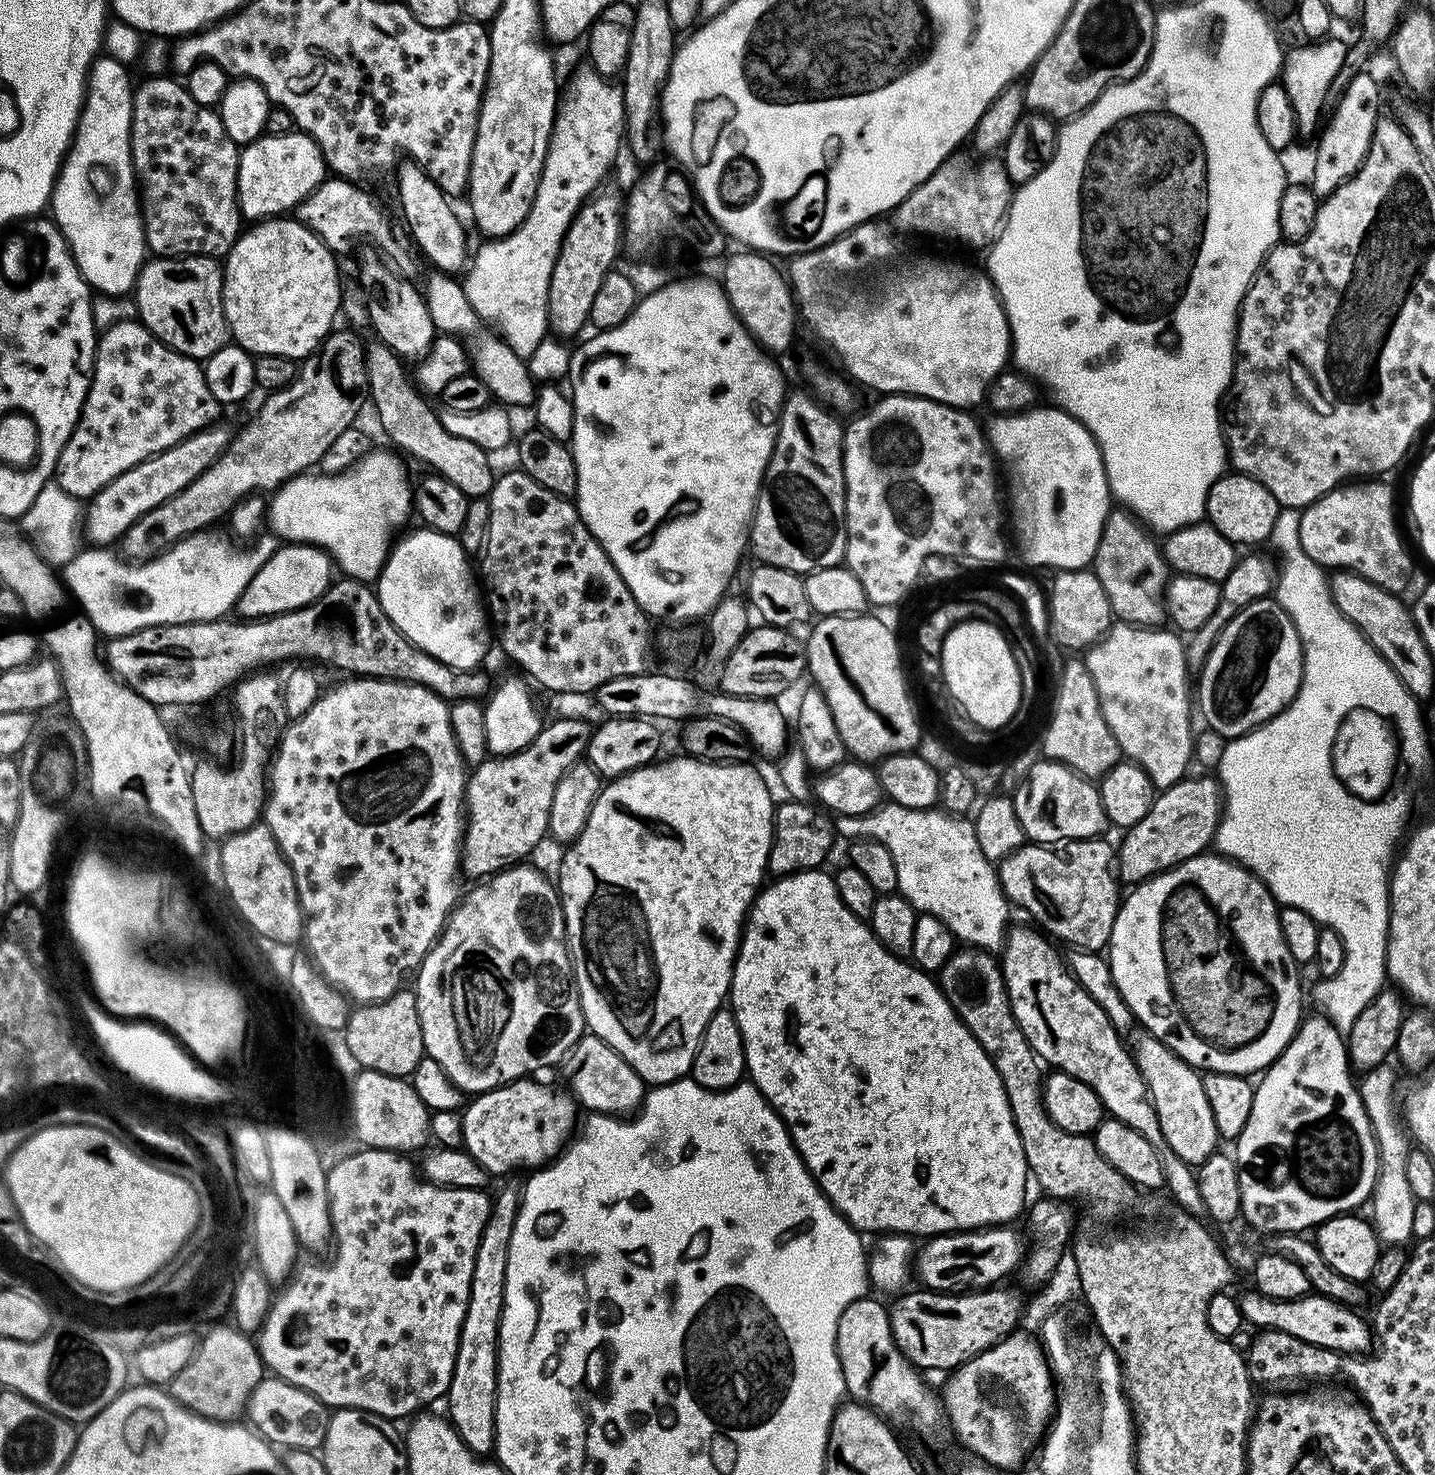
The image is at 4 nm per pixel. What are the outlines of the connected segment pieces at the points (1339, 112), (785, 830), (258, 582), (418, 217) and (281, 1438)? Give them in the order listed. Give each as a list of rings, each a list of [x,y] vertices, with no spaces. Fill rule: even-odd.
[[[1361,70],[1346,86],[1340,100],[1331,109],[1332,117],[1329,118],[1328,125],[1324,124],[1319,133],[1320,145],[1316,148],[1316,161],[1312,164],[1310,187],[1317,197],[1329,196],[1339,184],[1349,180],[1364,165],[1376,129],[1376,121],[1382,116],[1380,90],[1382,90],[1381,85],[1370,72]]]
[[[788,800],[775,805],[772,818],[772,845],[768,855],[768,872],[773,877],[791,876],[801,870],[816,870],[829,859],[838,837],[834,820],[823,807],[815,803]]]
[[[285,543],[277,547],[271,558],[256,571],[254,578],[250,578],[246,590],[238,598],[234,609],[235,615],[244,620],[265,620],[267,616],[277,616],[283,612],[304,608],[328,591],[328,587],[334,582],[332,572],[334,573],[334,561],[324,549],[317,548],[315,544]]]
[[[404,162],[395,169],[396,196],[400,199],[400,212],[404,215],[407,235],[425,261],[433,264],[433,269],[441,273],[456,274],[470,260],[468,240],[464,237],[464,228],[452,209],[453,201],[428,177],[417,164]]]
[[[271,1374],[265,1375],[248,1399],[246,1420],[269,1444],[280,1450],[301,1448],[307,1452],[319,1449],[326,1438],[329,1409],[306,1390]]]

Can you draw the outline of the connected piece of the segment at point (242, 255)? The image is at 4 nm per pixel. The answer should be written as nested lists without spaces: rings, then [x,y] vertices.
[[[294,218],[261,219],[248,227],[241,231],[239,238],[234,242],[234,246],[222,260],[224,269],[224,317],[228,320],[231,339],[239,344],[241,348],[245,348],[247,352],[252,353],[253,357],[276,355],[287,356],[295,362],[303,361],[324,343],[324,339],[333,331],[334,325],[332,323],[335,322],[336,318],[338,320],[338,313],[341,311],[342,283],[340,284],[340,268],[336,265],[337,253],[331,252],[308,227],[298,223]]]

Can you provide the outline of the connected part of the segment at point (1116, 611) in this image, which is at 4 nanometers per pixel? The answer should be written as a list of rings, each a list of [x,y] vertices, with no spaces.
[[[1119,511],[1108,513],[1096,556],[1090,565],[1091,571],[1096,573],[1098,582],[1102,582],[1102,590],[1106,590],[1106,598],[1110,598],[1112,614],[1117,621],[1135,624],[1137,628],[1160,628],[1163,620],[1166,620],[1166,589],[1170,579],[1168,563],[1164,561],[1161,545],[1152,541],[1153,533],[1133,513]]]

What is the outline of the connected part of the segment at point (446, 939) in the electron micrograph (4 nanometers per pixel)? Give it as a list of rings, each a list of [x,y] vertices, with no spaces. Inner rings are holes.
[[[521,862],[509,866],[503,872],[495,873],[485,879],[472,893],[465,895],[444,923],[444,928],[436,943],[425,954],[420,964],[420,971],[414,977],[414,991],[418,1002],[418,1018],[422,1022],[422,1042],[427,1056],[434,1058],[438,1066],[446,1074],[448,1081],[464,1094],[479,1094],[510,1084],[513,1080],[525,1079],[529,1074],[536,1074],[539,1068],[548,1068],[551,1064],[559,1065],[564,1055],[568,1053],[585,1035],[586,1025],[580,999],[576,993],[576,985],[572,978],[572,957],[568,955],[568,941],[564,934],[564,911],[560,905],[560,893],[557,885],[552,884],[536,868],[527,868],[527,863]]]

